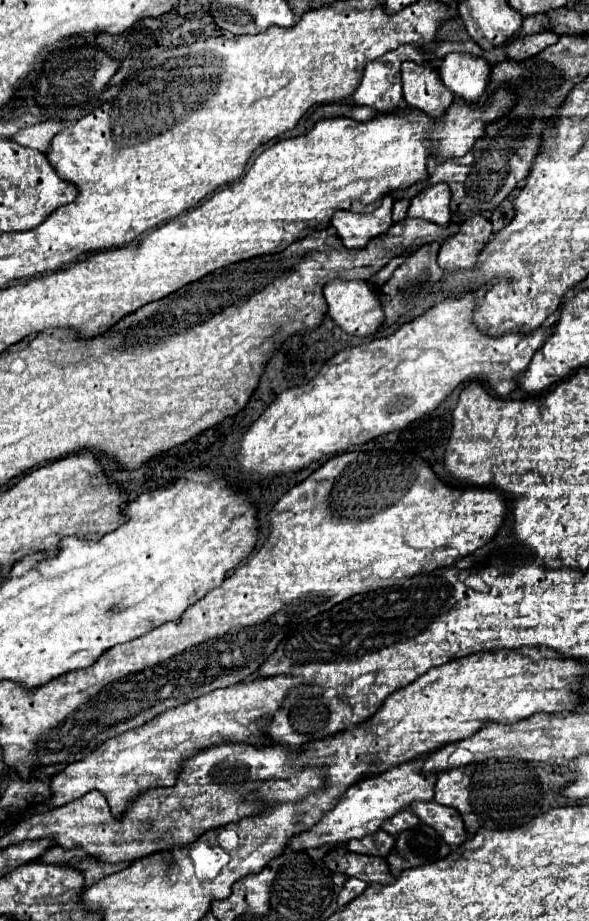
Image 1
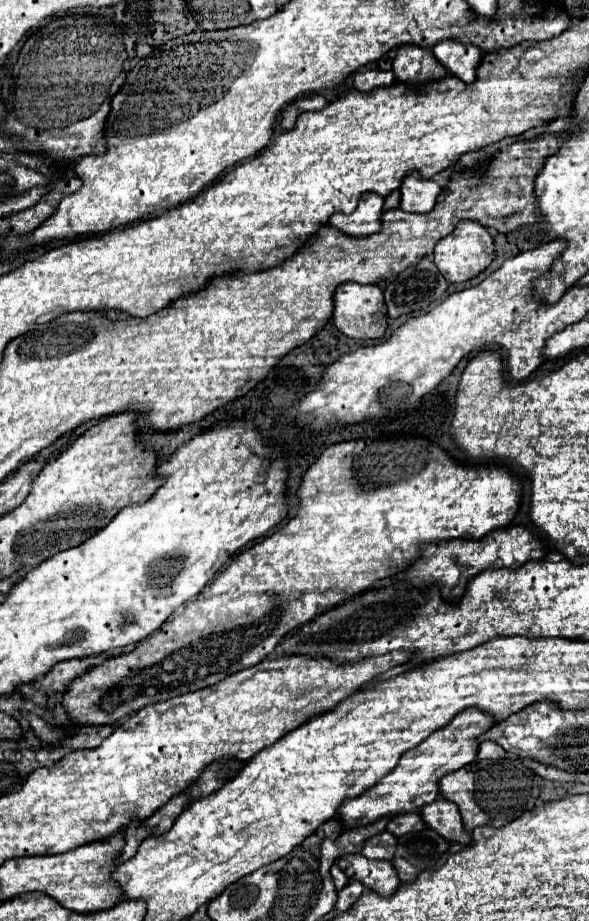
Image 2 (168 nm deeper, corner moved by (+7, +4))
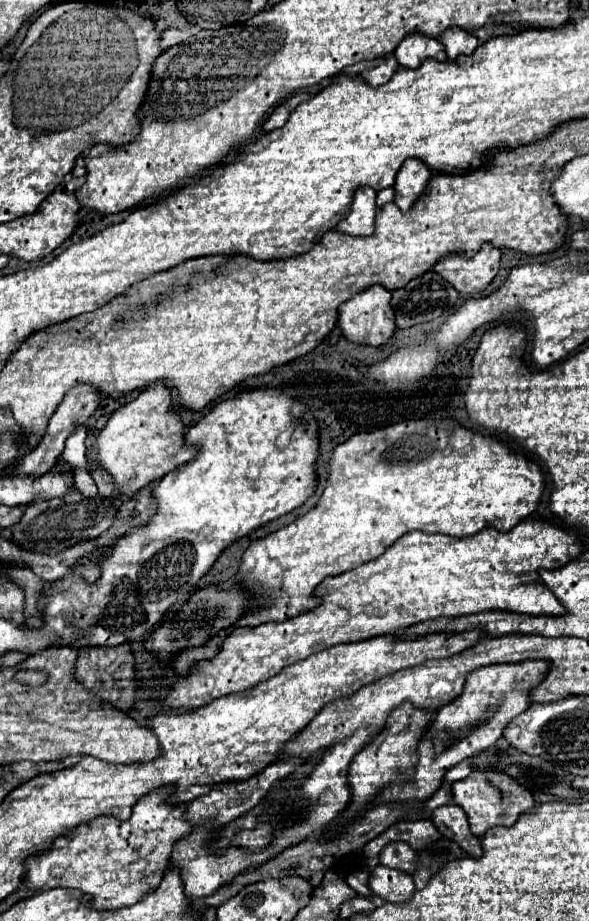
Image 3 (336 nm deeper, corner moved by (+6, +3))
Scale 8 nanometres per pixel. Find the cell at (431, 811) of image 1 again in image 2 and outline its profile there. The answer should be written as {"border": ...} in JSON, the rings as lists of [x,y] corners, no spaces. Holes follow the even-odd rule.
{"border":[[[438,798],[430,804],[426,804],[420,810],[420,814],[422,814],[422,820],[432,830],[436,830],[442,838],[446,838],[450,842],[462,842],[462,844],[470,842],[470,836],[462,826],[460,812],[458,812],[458,806],[454,802]]]}

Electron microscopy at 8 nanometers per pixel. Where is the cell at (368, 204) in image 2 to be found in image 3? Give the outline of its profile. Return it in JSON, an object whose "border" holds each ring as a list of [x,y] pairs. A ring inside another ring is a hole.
{"border":[[[359,187],[353,193],[349,215],[337,223],[337,231],[345,235],[371,235],[375,231],[375,191],[371,187]]]}

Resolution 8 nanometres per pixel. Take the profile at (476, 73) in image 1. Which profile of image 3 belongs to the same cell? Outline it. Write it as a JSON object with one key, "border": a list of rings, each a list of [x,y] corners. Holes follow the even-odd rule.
{"border":[[[459,27],[447,29],[439,39],[441,39],[441,43],[445,45],[447,57],[449,57],[451,61],[455,61],[459,55],[471,55],[471,53],[477,49],[477,45],[479,45],[477,37],[473,37],[471,33],[463,31],[463,29],[459,29]]]}

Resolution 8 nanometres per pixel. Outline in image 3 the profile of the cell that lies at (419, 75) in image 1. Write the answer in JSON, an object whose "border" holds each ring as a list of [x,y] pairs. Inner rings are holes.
{"border":[[[415,33],[415,35],[407,35],[399,47],[395,49],[395,59],[399,61],[401,67],[411,67],[411,69],[417,69],[425,59],[437,59],[437,61],[443,61],[447,59],[445,55],[445,49],[443,49],[443,43],[433,39],[433,37],[427,37],[423,33]]]}

